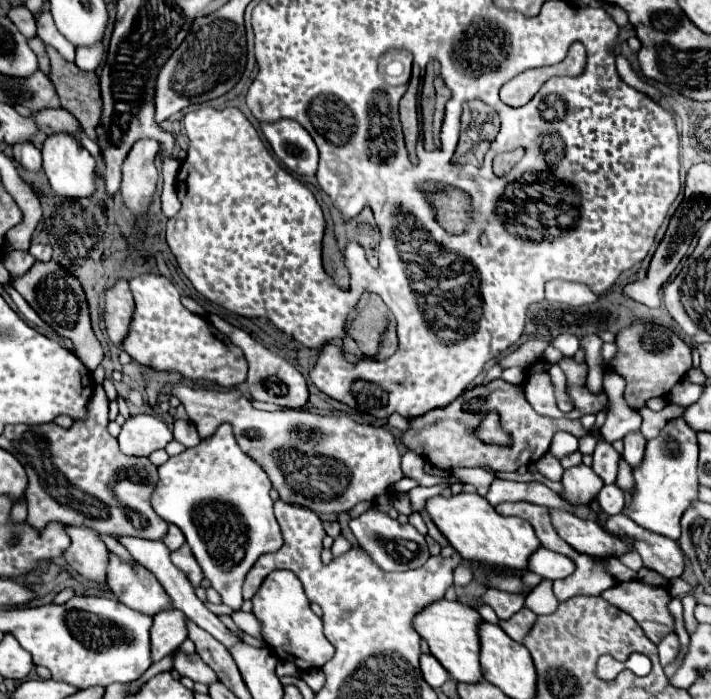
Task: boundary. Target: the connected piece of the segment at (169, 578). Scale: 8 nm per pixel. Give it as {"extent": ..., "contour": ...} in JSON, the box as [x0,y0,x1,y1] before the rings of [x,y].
{"extent":[117,537,241,649],"contour":[[[117,537],[117,539],[121,539],[121,543],[127,547],[127,551],[131,551],[131,555],[135,555],[135,559],[137,559],[143,567],[147,567],[147,569],[159,579],[159,583],[163,585],[163,589],[171,595],[171,601],[175,603],[175,609],[183,611],[191,621],[195,621],[201,629],[205,629],[207,633],[211,633],[211,635],[213,635],[217,641],[221,641],[227,649],[231,649],[233,645],[241,643],[241,639],[239,639],[237,635],[233,635],[233,633],[219,621],[219,617],[213,615],[213,613],[205,607],[205,603],[195,595],[195,589],[191,587],[189,579],[169,561],[169,549],[167,549],[167,545],[165,545],[163,541],[145,541],[145,539],[137,539],[137,537]]]}

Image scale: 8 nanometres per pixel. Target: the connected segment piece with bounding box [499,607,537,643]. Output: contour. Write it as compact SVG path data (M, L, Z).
M523 607L523 609L521 609L519 613L515 613L511 619L507 619L507 621L499 621L499 625L501 625L501 629L503 629L513 641L523 643L525 635L531 631L536 619L537 615L535 615L531 609Z

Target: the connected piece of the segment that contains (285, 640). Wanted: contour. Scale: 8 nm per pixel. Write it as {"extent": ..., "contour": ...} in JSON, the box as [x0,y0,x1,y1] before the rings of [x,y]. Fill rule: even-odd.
{"extent":[253,569,335,669],"contour":[[[275,569],[253,595],[253,615],[263,623],[263,637],[279,659],[293,661],[299,669],[321,669],[335,651],[323,635],[321,619],[311,611],[311,603],[297,575],[287,569]]]}

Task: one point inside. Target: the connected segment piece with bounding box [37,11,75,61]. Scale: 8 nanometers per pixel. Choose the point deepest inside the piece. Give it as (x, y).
(46, 31)

